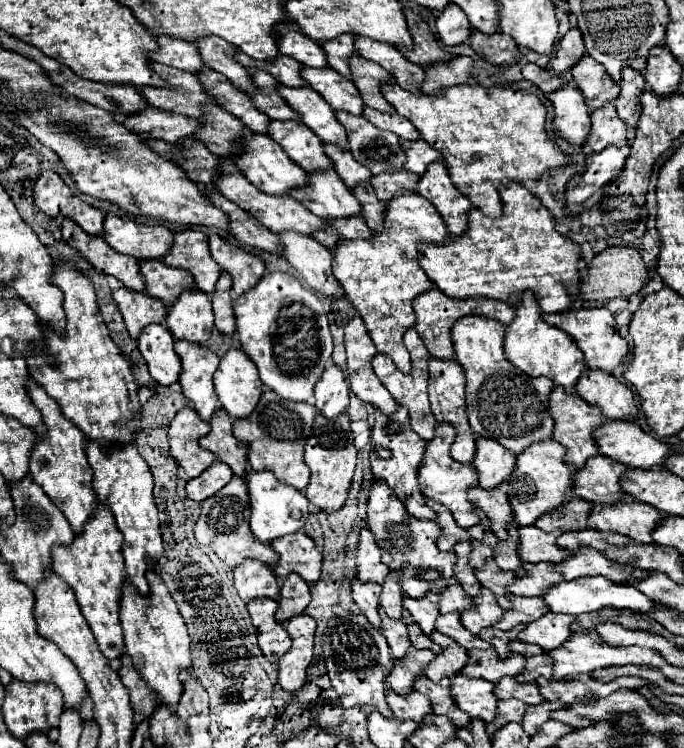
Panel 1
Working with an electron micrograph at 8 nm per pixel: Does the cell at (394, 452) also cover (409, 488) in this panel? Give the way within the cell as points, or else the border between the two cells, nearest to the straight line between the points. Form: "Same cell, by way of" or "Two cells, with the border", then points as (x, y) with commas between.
Same cell, by way of (408, 469)

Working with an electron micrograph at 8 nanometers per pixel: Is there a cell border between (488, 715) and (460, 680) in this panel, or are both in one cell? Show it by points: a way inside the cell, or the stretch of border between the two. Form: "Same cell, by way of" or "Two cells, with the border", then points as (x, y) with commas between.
Same cell, by way of (492, 709), (482, 701)

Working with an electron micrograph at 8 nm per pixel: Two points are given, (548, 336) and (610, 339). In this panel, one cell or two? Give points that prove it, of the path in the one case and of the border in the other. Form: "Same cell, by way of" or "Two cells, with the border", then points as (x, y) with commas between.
Two cells, with the border (542, 312), (546, 324), (561, 329), (562, 332), (567, 333), (567, 336), (571, 336), (573, 341), (577, 343), (579, 349), (584, 353), (588, 370)

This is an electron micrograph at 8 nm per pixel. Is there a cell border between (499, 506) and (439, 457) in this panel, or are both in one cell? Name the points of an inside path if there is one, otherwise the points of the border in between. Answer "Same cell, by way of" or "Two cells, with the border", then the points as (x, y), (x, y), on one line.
Two cells, with the border (476, 508), (476, 505), (468, 498), (468, 494), (472, 488), (478, 486)

